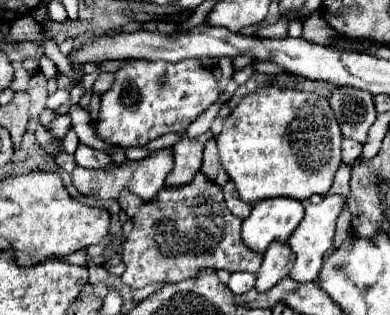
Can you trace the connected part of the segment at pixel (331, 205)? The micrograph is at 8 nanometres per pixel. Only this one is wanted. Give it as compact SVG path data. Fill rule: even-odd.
M326 196L322 202L306 206L306 214L304 214L302 222L298 224L298 228L288 238L288 244L292 246L292 250L296 254L296 262L294 262L294 268L290 272L290 276L296 282L310 282L310 280L318 278L318 272L320 272L320 266L322 266L322 256L332 248L336 218L344 210L344 206L346 206L344 196Z

